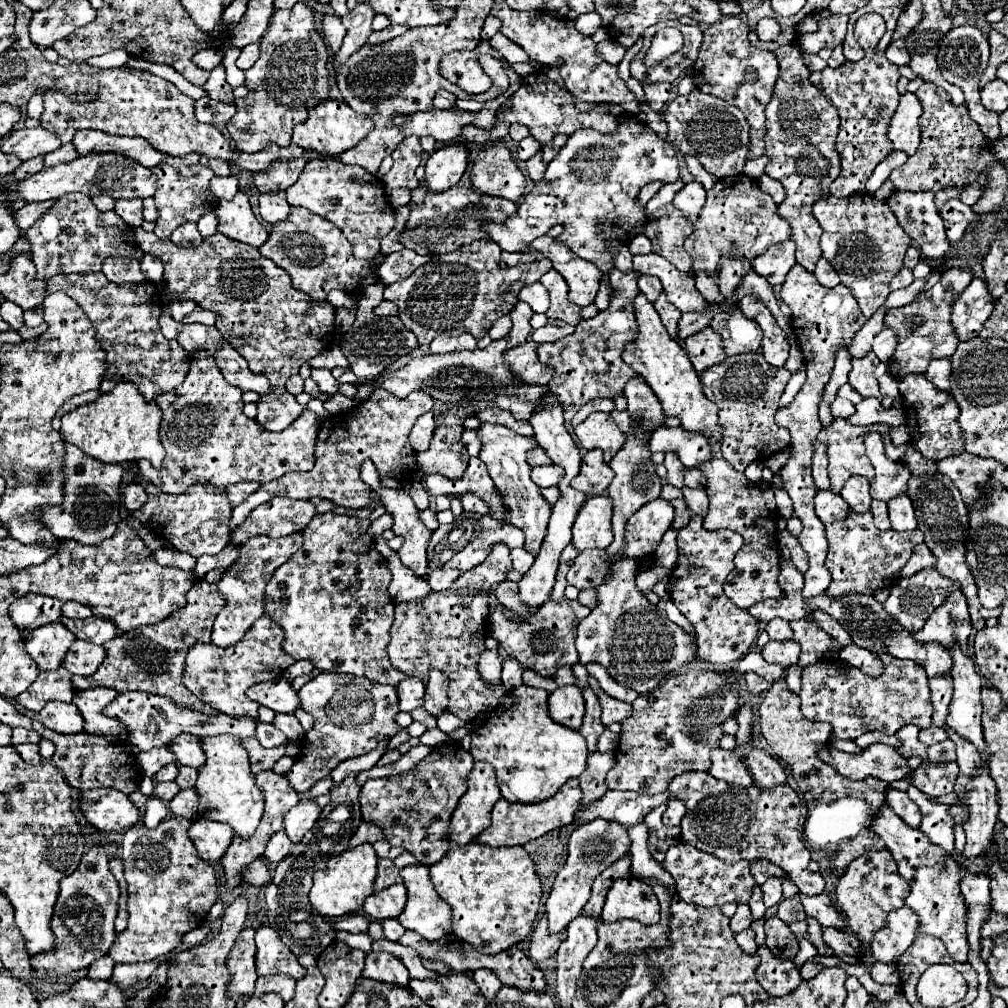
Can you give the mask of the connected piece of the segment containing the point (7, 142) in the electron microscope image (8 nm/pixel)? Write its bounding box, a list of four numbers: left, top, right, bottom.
[1,127,61,161]

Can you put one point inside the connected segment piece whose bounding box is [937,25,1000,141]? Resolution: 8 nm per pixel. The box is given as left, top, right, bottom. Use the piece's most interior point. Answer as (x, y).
(963, 55)

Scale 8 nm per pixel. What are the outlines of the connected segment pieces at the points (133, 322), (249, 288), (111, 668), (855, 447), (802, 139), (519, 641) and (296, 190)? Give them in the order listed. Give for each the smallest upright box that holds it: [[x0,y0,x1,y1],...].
[[47,273,191,403],[135,227,335,431],[71,581,225,715],[819,419,907,493],[765,45,841,271],[489,599,591,677],[285,159,395,259]]

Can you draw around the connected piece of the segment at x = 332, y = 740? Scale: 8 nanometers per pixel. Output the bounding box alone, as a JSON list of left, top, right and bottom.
[287,673,401,795]

